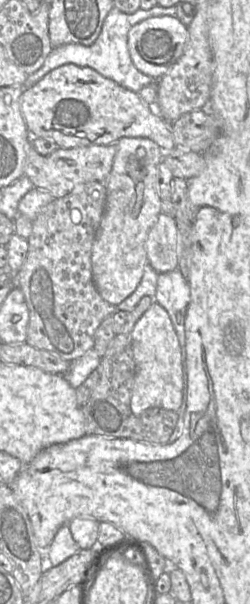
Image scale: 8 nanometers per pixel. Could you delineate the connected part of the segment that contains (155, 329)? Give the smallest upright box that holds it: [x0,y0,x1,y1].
[131,302,183,414]

